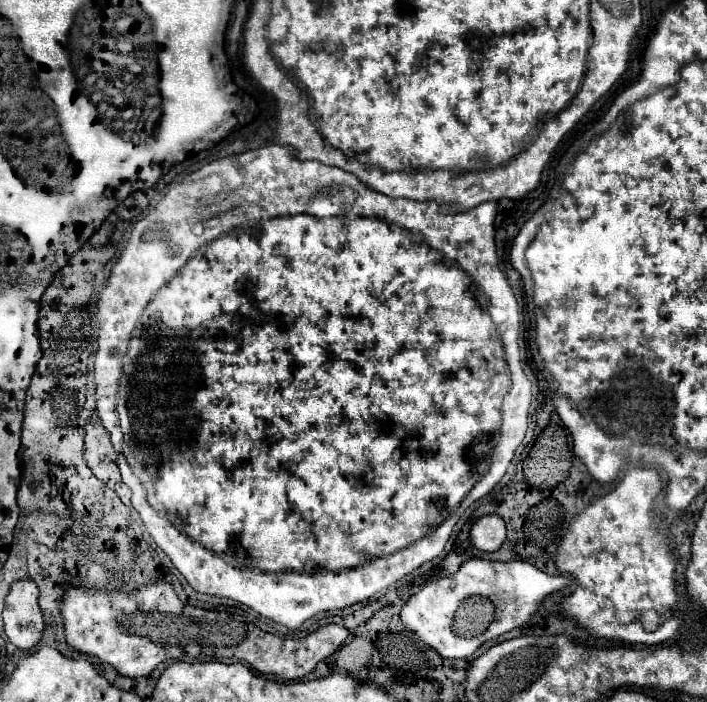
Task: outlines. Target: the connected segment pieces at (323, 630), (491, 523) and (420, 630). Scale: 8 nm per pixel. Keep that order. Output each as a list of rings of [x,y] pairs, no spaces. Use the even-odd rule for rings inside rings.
[[[153,581],[141,591],[85,591],[83,587],[67,587],[67,593],[61,603],[61,613],[65,621],[65,635],[67,643],[87,655],[95,655],[101,661],[113,665],[121,675],[127,677],[143,677],[149,675],[159,663],[167,659],[197,659],[197,661],[245,661],[249,663],[257,673],[263,675],[277,675],[281,679],[299,679],[315,669],[319,661],[335,653],[345,639],[349,637],[349,631],[341,625],[325,625],[313,631],[311,635],[303,639],[281,639],[277,635],[265,633],[253,623],[243,621],[237,615],[221,613],[221,611],[207,611],[191,605],[183,605],[179,597],[175,595],[173,587],[165,581]]]
[[[483,515],[473,523],[469,539],[479,551],[497,551],[505,541],[505,535],[507,525],[499,515]]]
[[[469,559],[461,565],[455,575],[443,577],[439,581],[427,583],[423,591],[415,593],[401,611],[401,621],[405,627],[419,635],[419,639],[433,647],[445,659],[467,659],[471,657],[483,643],[525,625],[531,615],[537,613],[543,599],[563,591],[571,585],[569,577],[563,575],[547,575],[535,565],[527,561],[487,561],[487,559]],[[465,597],[489,597],[493,601],[493,625],[489,625],[489,633],[481,633],[481,637],[457,637],[455,621],[457,613],[461,613],[461,605]]]

